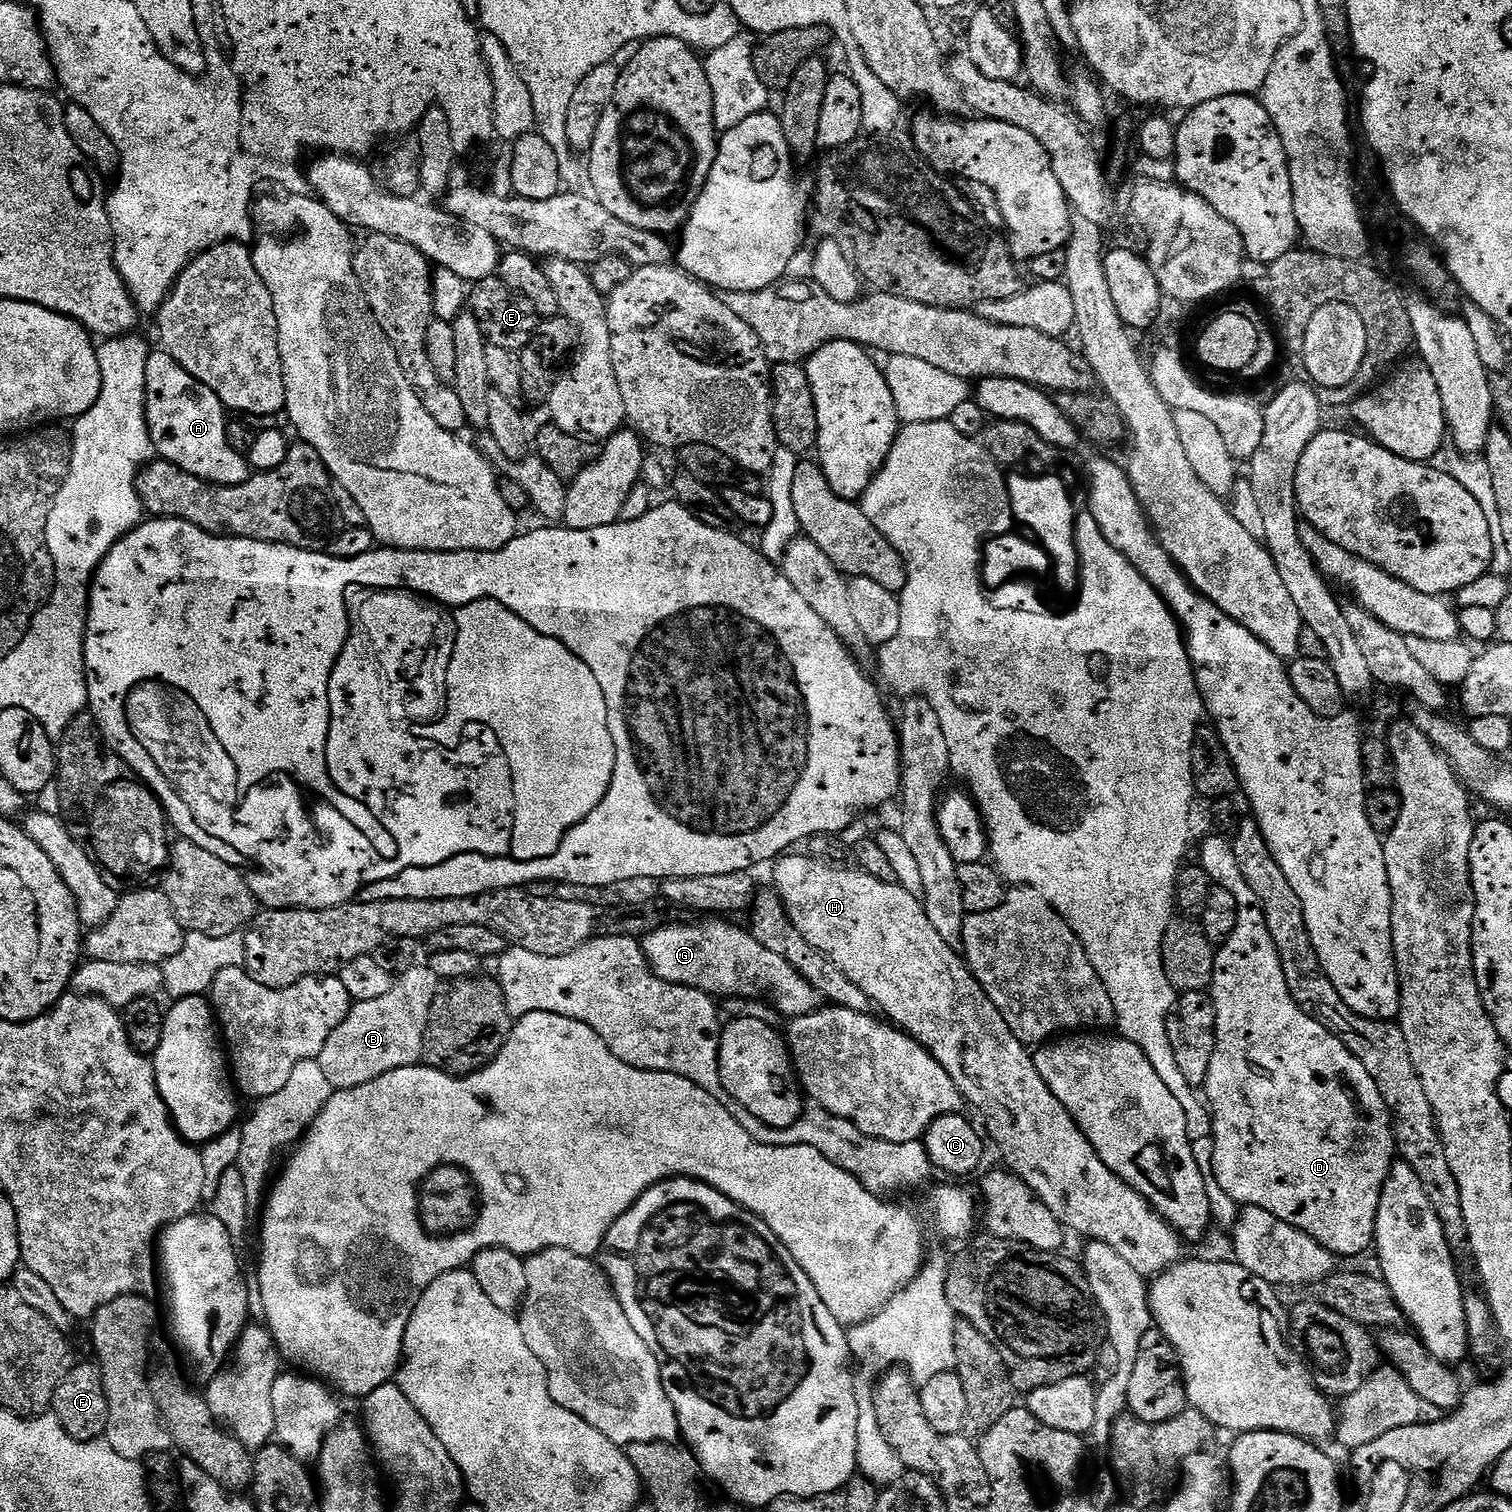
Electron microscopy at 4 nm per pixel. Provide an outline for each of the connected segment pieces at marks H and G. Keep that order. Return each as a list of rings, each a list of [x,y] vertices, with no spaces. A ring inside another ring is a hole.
[[[801,854],[801,856],[792,855],[781,855],[775,861],[774,867],[776,869],[772,872],[772,880],[776,883],[774,891],[780,897],[780,901],[784,903],[785,908],[788,909],[790,922],[794,922],[794,926],[798,926],[802,938],[806,938],[806,942],[810,942],[810,946],[814,946],[818,951],[826,953],[828,959],[832,960],[844,971],[846,978],[850,978],[850,982],[854,982],[854,986],[858,986],[858,990],[862,990],[862,994],[866,994],[869,1001],[875,1007],[877,1004],[881,1008],[879,1011],[891,1023],[895,1024],[897,1028],[901,1028],[903,1032],[907,1032],[909,1036],[915,1038],[939,1062],[942,1070],[946,1070],[946,1074],[950,1074],[950,1078],[954,1078],[954,1086],[958,1086],[958,1090],[963,1094],[965,1101],[971,1107],[973,1104],[980,1111],[980,1116],[984,1119],[985,1124],[983,1124],[983,1127],[986,1129],[986,1132],[986,1127],[988,1127],[989,1133],[987,1132],[987,1135],[990,1137],[990,1140],[990,1135],[992,1135],[992,1140],[996,1143],[997,1150],[1004,1155],[1004,1160],[1008,1163],[1005,1165],[1019,1180],[1026,1182],[1030,1186],[1033,1194],[1048,1207],[1050,1214],[1054,1214],[1054,1218],[1058,1218],[1058,1222],[1064,1225],[1065,1229],[1072,1231],[1073,1228],[1074,1231],[1088,1236],[1084,1238],[1087,1238],[1089,1241],[1101,1240],[1103,1244],[1108,1244],[1114,1250],[1118,1250],[1118,1254],[1122,1254],[1122,1258],[1126,1262],[1130,1262],[1130,1266],[1134,1266],[1134,1270],[1138,1270],[1138,1274],[1142,1274],[1145,1278],[1155,1278],[1172,1264],[1180,1263],[1182,1259],[1182,1253],[1180,1253],[1182,1237],[1180,1233],[1175,1228],[1169,1226],[1154,1211],[1151,1204],[1146,1202],[1146,1198],[1142,1198],[1142,1194],[1138,1194],[1126,1182],[1122,1182],[1122,1178],[1118,1178],[1118,1174],[1114,1174],[1110,1170],[1110,1166],[1106,1166],[1106,1162],[1102,1162],[1102,1158],[1098,1158],[1098,1154],[1094,1150],[1094,1146],[1090,1146],[1086,1134],[1082,1134],[1082,1130],[1074,1122],[1074,1118],[1070,1118],[1066,1106],[1062,1106],[1062,1102],[1058,1102],[1058,1098],[1054,1098],[1050,1086],[1046,1086],[1042,1074],[1038,1074],[1033,1053],[1029,1051],[1022,1041],[1014,1038],[1014,1034],[1010,1030],[1010,1026],[1006,1026],[1006,1022],[1002,1018],[998,1006],[994,1006],[994,1002],[990,1002],[986,990],[982,990],[982,986],[978,983],[975,976],[972,975],[972,971],[968,968],[967,963],[962,959],[961,953],[953,945],[947,944],[942,938],[942,934],[938,934],[938,930],[934,930],[934,926],[930,926],[930,918],[926,918],[926,910],[924,909],[921,897],[910,894],[898,883],[887,884],[886,882],[878,882],[878,878],[872,878],[870,874],[859,871],[852,866],[829,864],[823,860],[816,860],[813,856],[807,854]]]
[[[696,918],[693,920],[696,920],[693,924],[668,923],[663,928],[656,929],[643,937],[644,956],[655,976],[671,984],[681,984],[699,992],[707,992],[713,998],[756,998],[761,995],[759,992],[765,992],[766,995],[772,996],[771,1003],[784,1018],[810,1014],[821,1007],[822,997],[818,989],[797,968],[790,966],[786,958],[762,946],[762,942],[758,942],[758,938],[754,938],[747,927],[739,928],[738,925],[731,924],[728,921],[731,919],[728,918]]]

